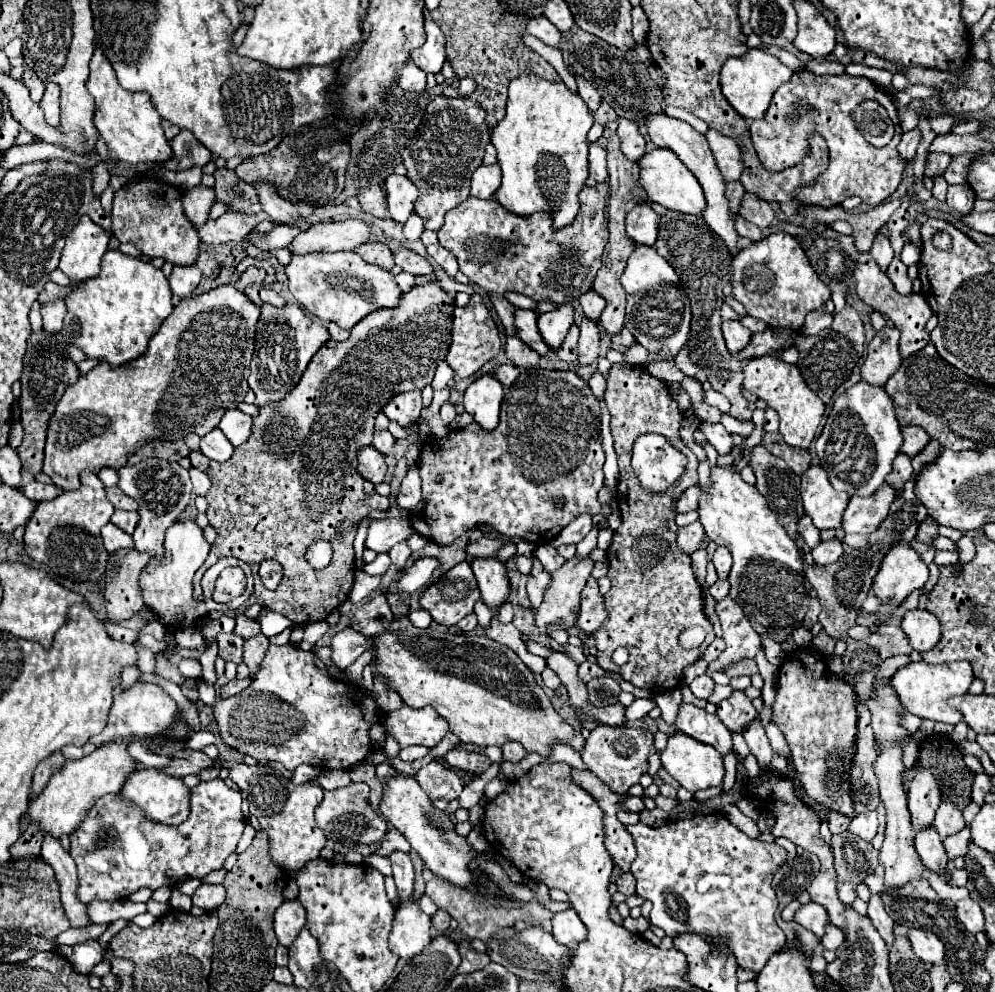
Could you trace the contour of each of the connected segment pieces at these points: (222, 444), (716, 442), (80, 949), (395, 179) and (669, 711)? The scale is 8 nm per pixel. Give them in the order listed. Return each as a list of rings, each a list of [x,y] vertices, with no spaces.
[[[212,429],[208,435],[200,439],[200,451],[214,461],[228,461],[230,455],[234,453],[234,447],[226,439],[226,435],[222,435],[222,431]]]
[[[700,421],[698,429],[706,435],[706,439],[718,449],[720,455],[728,455],[732,451],[732,437],[720,423],[710,423],[710,421]]]
[[[86,941],[80,945],[74,945],[74,953],[68,959],[74,967],[74,971],[88,975],[92,971],[92,967],[102,959],[102,949],[98,947],[98,941]]]
[[[390,175],[386,179],[386,189],[388,189],[388,211],[390,217],[396,223],[406,223],[408,217],[414,211],[414,201],[418,197],[418,189],[414,183],[410,183],[410,179],[406,179],[404,175]]]
[[[674,688],[670,690],[658,691],[653,696],[657,706],[661,709],[661,717],[670,725],[675,724],[679,703],[682,703],[681,695],[680,689]]]

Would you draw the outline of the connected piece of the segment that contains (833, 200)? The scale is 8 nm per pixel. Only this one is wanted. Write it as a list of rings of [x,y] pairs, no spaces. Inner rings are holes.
[[[796,71],[788,83],[778,87],[778,91],[772,97],[772,103],[768,107],[768,113],[762,121],[750,121],[750,139],[756,149],[756,155],[766,167],[766,171],[782,171],[788,167],[794,167],[796,161],[802,161],[810,147],[808,147],[808,135],[820,133],[830,149],[830,163],[824,173],[816,177],[816,181],[796,191],[796,199],[804,205],[820,205],[820,207],[834,207],[840,205],[846,197],[858,195],[864,205],[874,207],[880,205],[884,199],[888,199],[898,183],[902,181],[902,171],[906,167],[906,161],[900,159],[896,145],[902,135],[902,129],[898,125],[898,111],[888,93],[884,93],[878,85],[870,83],[864,77],[850,77],[850,75],[814,75],[810,71]],[[862,101],[878,101],[892,119],[896,127],[894,139],[888,143],[888,147],[874,147],[870,145],[860,131],[856,129],[850,111],[858,107]]]

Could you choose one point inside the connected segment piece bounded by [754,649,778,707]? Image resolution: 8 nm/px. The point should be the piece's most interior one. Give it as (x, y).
(769, 673)

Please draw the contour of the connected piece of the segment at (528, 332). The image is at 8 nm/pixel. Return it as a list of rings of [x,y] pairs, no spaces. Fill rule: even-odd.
[[[514,309],[514,329],[516,329],[516,335],[528,345],[532,347],[536,353],[540,355],[546,355],[550,353],[550,347],[546,347],[542,343],[542,337],[538,335],[538,327],[536,327],[536,317],[534,311],[528,311],[528,309]]]

